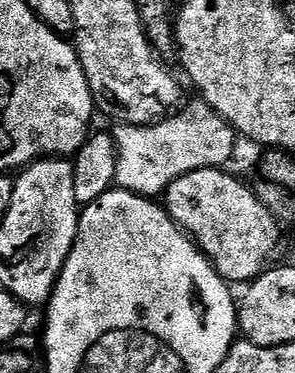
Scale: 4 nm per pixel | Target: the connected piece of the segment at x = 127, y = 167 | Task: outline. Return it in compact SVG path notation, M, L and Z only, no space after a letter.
M200 100L186 106L167 118L161 118L159 122L153 122L151 126L120 124L115 127L114 137L118 148L116 186L119 189L152 200L163 195L170 184L174 184L174 180L186 172L229 165L227 162L231 160L238 141L231 124L207 101Z

